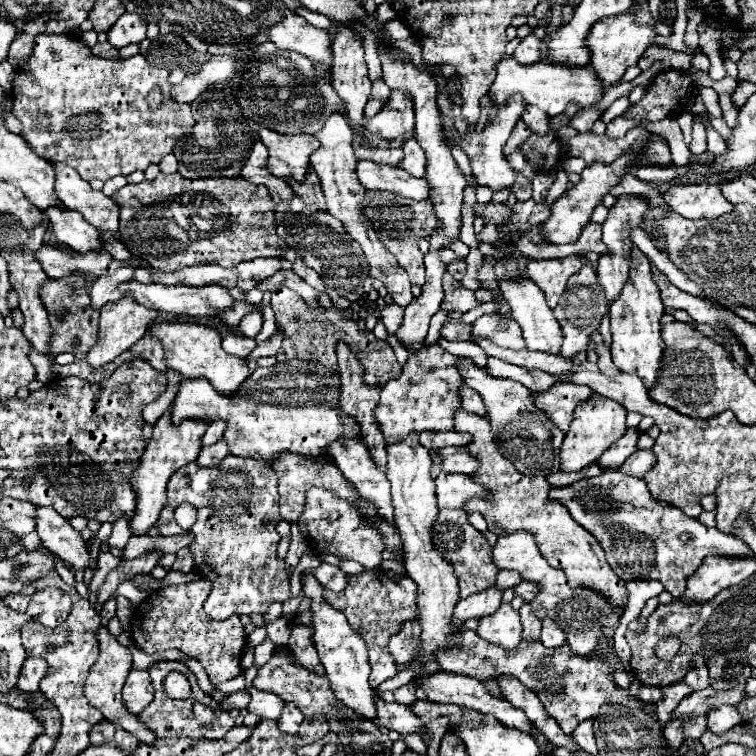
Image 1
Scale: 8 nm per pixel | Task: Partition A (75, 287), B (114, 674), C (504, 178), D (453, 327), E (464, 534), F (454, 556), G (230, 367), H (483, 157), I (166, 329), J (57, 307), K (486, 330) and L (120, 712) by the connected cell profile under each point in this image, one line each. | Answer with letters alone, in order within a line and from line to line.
A J
B L
C H
D
E F
G I
K

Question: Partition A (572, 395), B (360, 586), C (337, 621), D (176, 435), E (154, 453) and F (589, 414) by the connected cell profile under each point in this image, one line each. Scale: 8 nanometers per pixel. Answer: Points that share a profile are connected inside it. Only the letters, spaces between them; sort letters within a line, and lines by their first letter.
A
B
C
D E
F

